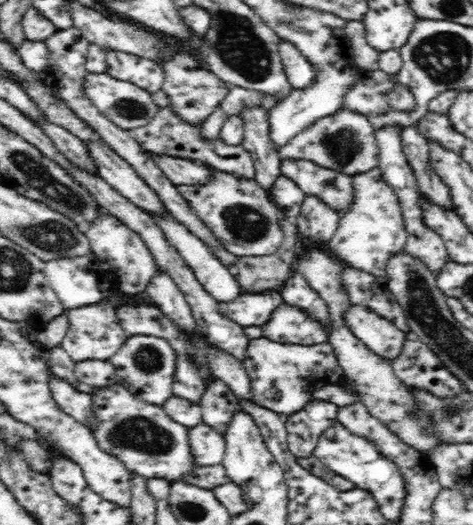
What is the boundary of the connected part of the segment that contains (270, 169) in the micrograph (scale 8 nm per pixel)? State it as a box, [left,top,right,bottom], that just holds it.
[239,107,282,206]

